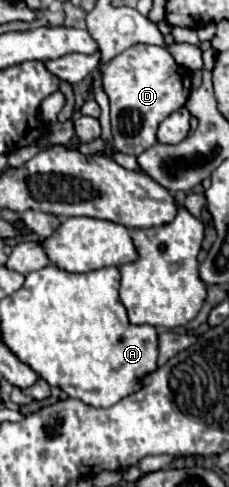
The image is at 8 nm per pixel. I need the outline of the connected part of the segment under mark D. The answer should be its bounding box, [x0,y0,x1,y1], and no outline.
[103,44,191,156]

